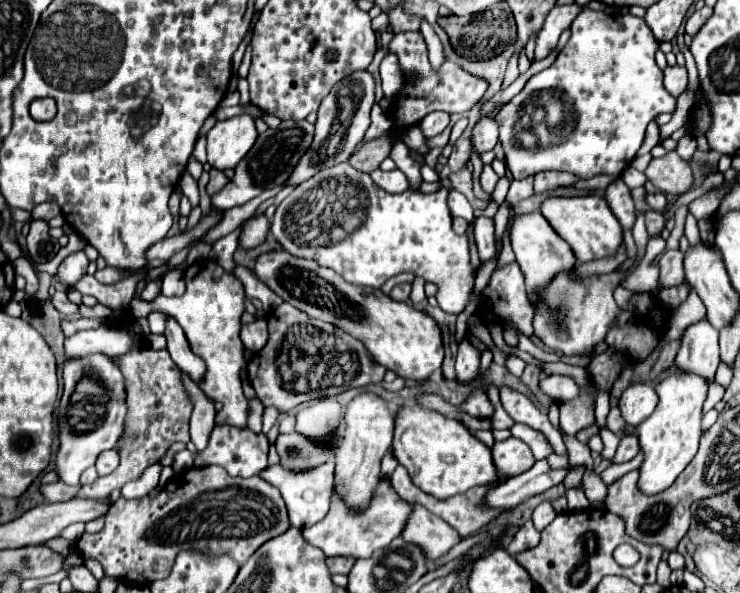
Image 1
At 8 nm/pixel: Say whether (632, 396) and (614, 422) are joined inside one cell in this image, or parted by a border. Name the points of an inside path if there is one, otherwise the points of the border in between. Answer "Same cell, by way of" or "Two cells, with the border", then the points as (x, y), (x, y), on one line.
Two cells, with the border (617, 403), (619, 405), (622, 418), (624, 419), (624, 422), (627, 425)

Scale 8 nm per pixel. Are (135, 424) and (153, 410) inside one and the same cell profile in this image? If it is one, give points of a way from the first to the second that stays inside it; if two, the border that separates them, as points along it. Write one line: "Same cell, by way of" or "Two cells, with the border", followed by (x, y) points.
Same cell, by way of (144, 419)

